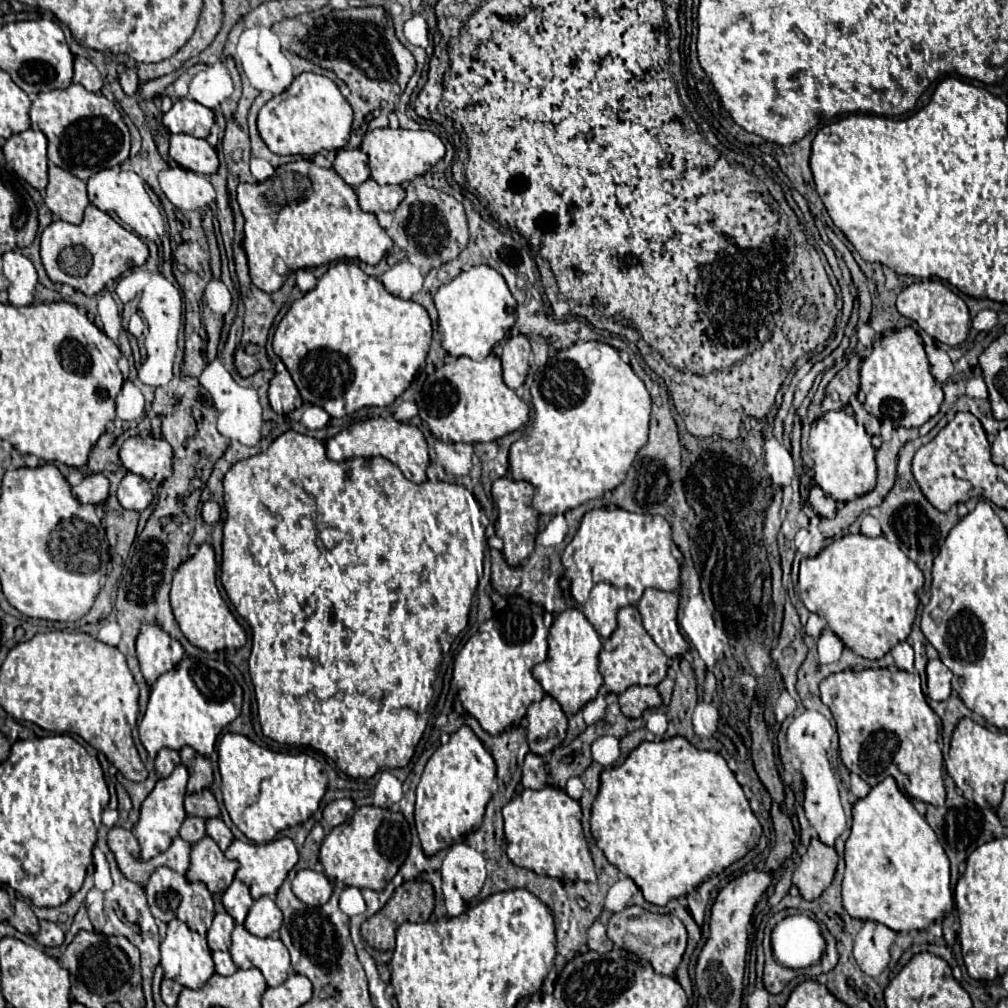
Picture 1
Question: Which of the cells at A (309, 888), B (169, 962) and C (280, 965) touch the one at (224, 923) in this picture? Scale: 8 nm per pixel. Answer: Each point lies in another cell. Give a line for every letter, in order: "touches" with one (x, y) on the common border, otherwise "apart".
A: apart
B: touches (207, 945)
C: touches (231, 937)

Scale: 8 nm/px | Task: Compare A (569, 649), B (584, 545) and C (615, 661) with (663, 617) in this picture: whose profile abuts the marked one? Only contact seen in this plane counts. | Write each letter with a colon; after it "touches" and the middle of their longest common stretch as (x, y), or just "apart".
A: apart
B: touches (654, 588)
C: touches (650, 635)

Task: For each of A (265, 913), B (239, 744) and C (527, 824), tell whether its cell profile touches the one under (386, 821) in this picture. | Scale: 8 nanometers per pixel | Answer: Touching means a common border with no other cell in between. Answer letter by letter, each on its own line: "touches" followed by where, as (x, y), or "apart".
A: apart
B: apart
C: apart

